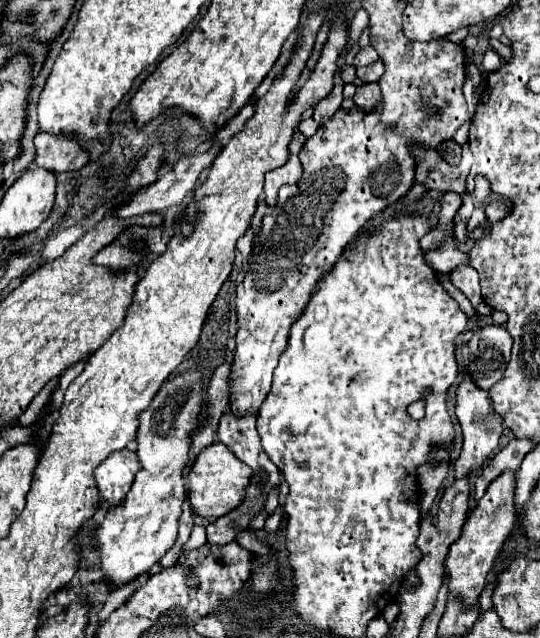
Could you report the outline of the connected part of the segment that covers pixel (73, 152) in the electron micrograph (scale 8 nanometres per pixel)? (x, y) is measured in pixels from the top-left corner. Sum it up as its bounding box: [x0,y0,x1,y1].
[34,130,90,172]

